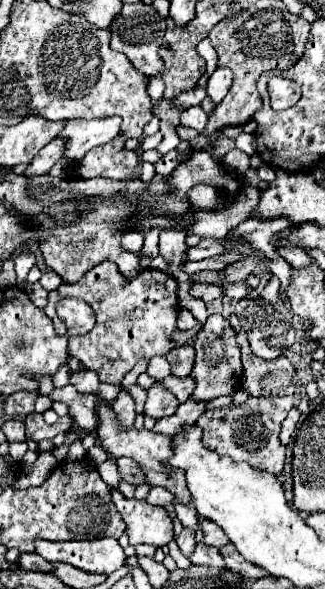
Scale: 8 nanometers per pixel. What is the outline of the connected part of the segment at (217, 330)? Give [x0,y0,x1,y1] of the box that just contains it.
[190,315,242,403]

